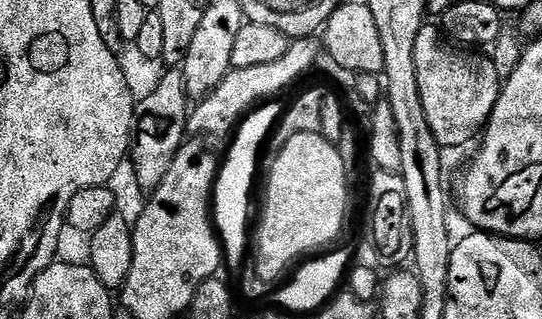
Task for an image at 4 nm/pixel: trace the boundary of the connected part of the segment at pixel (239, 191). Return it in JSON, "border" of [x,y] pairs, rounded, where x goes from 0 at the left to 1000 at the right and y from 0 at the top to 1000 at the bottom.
{"border":[[[489,323],[469,339],[435,395],[430,458],[415,492],[415,517],[406,520],[397,571],[397,602],[389,633],[389,677],[397,696],[402,743],[419,831],[445,831],[445,806],[452,806],[452,605],[459,605],[459,555],[467,555],[467,480],[474,480],[474,455],[496,442],[496,414],[515,392],[515,354],[502,342],[502,326]]]}

